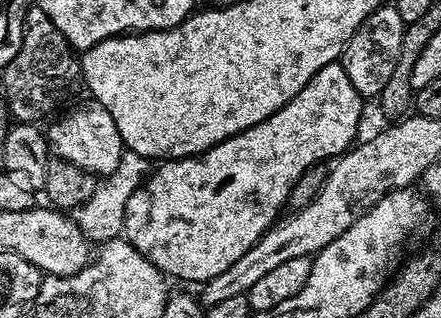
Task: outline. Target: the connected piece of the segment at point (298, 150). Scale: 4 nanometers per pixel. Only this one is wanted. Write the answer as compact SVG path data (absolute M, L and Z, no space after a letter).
M337 62L322 66L322 70L318 70L318 74L314 74L314 78L310 78L308 85L290 102L286 102L286 106L282 106L274 114L270 114L270 118L242 130L237 136L231 136L229 140L224 140L221 144L215 144L210 150L200 152L196 156L184 156L181 160L163 161L147 177L148 204L131 202L126 206L123 235L136 247L138 254L145 256L159 272L164 273L165 277L171 278L173 281L175 281L174 279L193 280L196 286L203 285L205 280L222 274L226 270L226 266L234 266L234 262L238 262L238 258L242 258L242 254L246 254L246 250L253 248L259 242L261 236L273 224L277 223L278 217L285 211L285 209L283 210L284 203L286 205L289 203L292 188L308 168L317 162L331 161L353 147L354 141L357 139L356 131L360 128L360 119L364 116L364 104L365 101L358 94L358 90L354 90L354 82L350 82L350 77L346 75L343 63Z

